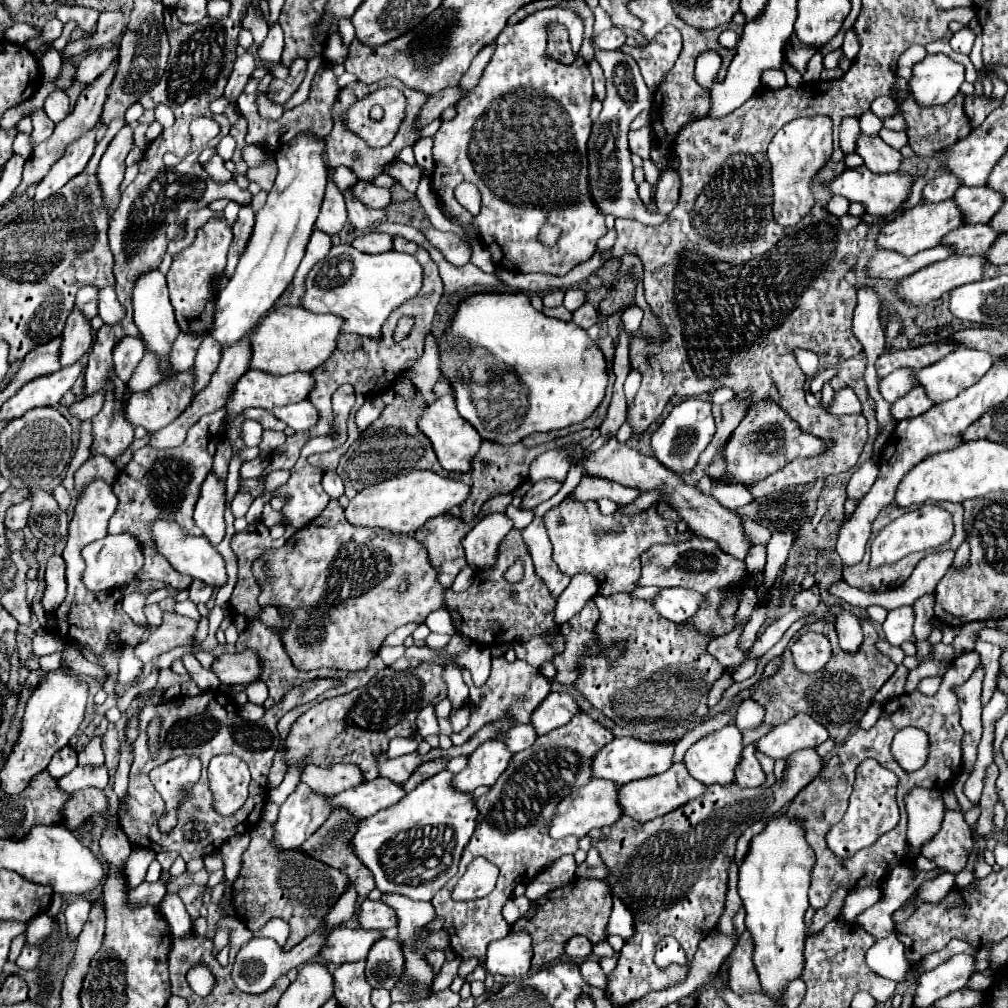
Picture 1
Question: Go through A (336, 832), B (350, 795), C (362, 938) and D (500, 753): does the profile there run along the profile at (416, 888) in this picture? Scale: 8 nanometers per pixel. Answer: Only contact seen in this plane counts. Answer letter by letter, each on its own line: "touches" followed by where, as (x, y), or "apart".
A: touches (360, 858)
B: touches (386, 808)
C: apart
D: touches (458, 788)

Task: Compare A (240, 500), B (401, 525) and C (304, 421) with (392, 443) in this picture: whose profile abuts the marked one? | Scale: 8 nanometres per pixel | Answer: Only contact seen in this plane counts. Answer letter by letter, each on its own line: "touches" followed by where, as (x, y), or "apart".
A: apart
B: touches (396, 475)
C: apart

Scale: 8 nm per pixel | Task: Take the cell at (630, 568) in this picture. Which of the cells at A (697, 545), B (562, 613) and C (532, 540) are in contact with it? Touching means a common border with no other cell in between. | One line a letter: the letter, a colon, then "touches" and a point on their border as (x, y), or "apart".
A: touches (652, 546)
B: touches (591, 576)
C: touches (552, 550)

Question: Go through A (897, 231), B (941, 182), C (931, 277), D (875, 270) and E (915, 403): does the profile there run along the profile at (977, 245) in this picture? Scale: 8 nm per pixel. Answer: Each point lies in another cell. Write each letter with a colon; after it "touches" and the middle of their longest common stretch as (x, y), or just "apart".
A: touches (950, 232)
B: apart
C: touches (969, 255)
D: touches (949, 245)
E: apart

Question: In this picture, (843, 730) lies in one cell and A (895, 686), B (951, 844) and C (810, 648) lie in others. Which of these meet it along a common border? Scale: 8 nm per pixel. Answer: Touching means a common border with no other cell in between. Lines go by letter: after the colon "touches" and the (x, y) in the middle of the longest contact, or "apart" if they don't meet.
A: touches (883, 683)
B: apart
C: touches (827, 661)

